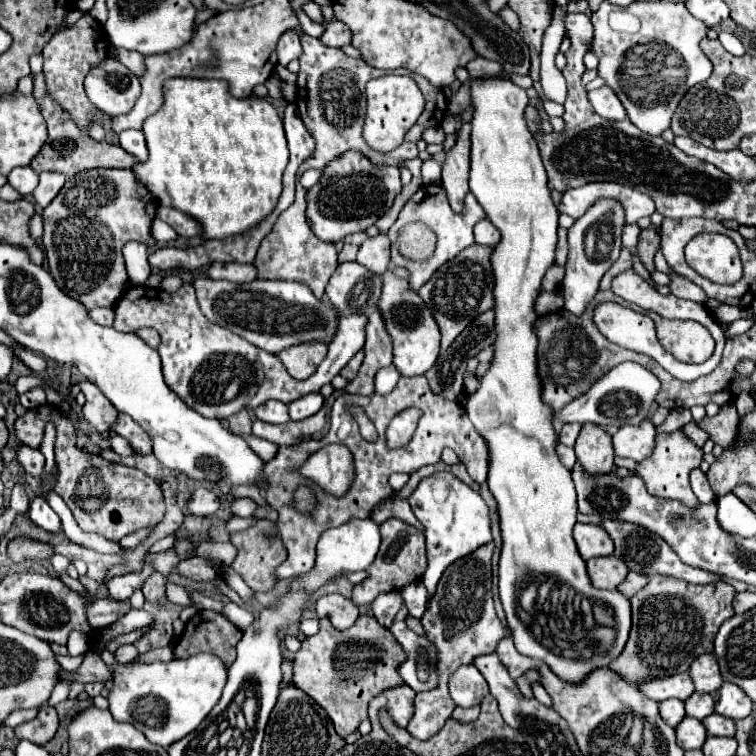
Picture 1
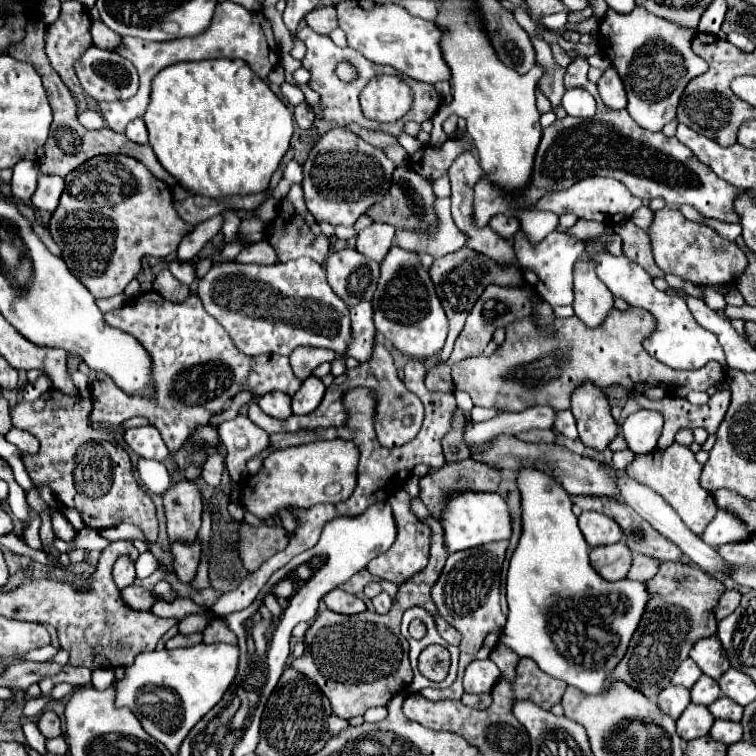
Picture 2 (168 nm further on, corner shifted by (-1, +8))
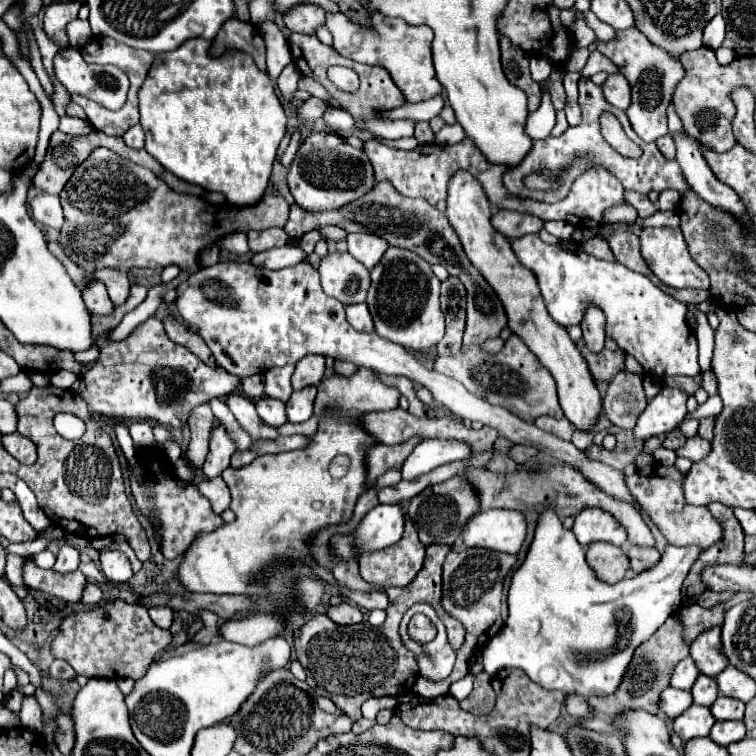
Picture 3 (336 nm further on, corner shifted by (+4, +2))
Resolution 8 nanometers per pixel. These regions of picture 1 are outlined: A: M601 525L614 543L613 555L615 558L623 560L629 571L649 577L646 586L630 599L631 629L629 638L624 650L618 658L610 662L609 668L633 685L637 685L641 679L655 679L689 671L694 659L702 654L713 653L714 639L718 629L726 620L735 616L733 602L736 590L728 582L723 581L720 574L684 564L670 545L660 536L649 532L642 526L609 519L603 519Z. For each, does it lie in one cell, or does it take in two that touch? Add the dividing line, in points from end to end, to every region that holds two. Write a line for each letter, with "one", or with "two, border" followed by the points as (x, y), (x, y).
A: two, border (649, 577), (655, 574), (670, 575), (696, 584), (722, 581)

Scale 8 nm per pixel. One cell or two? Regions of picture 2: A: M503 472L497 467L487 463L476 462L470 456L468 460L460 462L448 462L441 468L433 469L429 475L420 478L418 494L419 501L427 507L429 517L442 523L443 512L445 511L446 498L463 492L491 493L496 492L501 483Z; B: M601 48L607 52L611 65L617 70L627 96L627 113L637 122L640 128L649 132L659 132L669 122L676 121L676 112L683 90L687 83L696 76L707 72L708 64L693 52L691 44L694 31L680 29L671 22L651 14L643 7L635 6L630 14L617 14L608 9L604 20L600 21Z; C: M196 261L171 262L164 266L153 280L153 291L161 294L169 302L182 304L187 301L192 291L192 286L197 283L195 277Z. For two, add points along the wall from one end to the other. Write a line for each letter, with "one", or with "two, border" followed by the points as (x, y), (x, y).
A: one
B: one
C: two, border (168, 267), (182, 283), (191, 287)

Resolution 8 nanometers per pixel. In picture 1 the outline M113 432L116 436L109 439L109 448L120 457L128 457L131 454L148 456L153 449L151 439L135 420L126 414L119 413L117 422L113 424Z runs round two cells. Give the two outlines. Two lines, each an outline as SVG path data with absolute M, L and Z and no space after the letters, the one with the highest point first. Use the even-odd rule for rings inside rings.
M119 413L117 422L113 424L112 430L116 435L128 440L128 443L133 448L134 455L148 456L152 454L153 449L150 436L128 415Z
M116 435L109 438L109 448L113 450L120 457L128 457L133 454L133 448L128 443L128 440L124 439L122 436Z

